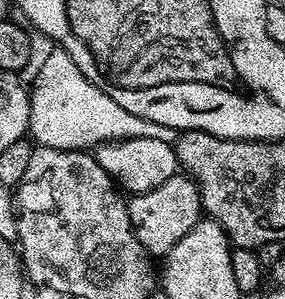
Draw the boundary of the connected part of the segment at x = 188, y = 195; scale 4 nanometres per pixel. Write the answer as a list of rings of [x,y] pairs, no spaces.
[[[176,174],[148,193],[132,195],[126,203],[136,238],[155,258],[163,258],[173,250],[173,246],[201,220],[203,212],[199,187],[186,174]]]

